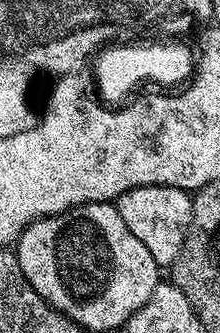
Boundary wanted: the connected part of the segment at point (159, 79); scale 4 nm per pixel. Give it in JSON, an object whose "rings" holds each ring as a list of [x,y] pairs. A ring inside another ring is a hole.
{"rings":[[[156,43],[140,44],[132,49],[117,49],[103,55],[101,63],[93,68],[93,81],[100,98],[111,105],[117,105],[139,83],[149,81],[161,85],[184,84],[195,70],[195,53],[183,43]],[[182,82],[182,83],[181,83]],[[181,83],[181,84],[179,84]],[[118,102],[118,103],[117,103]]]}

